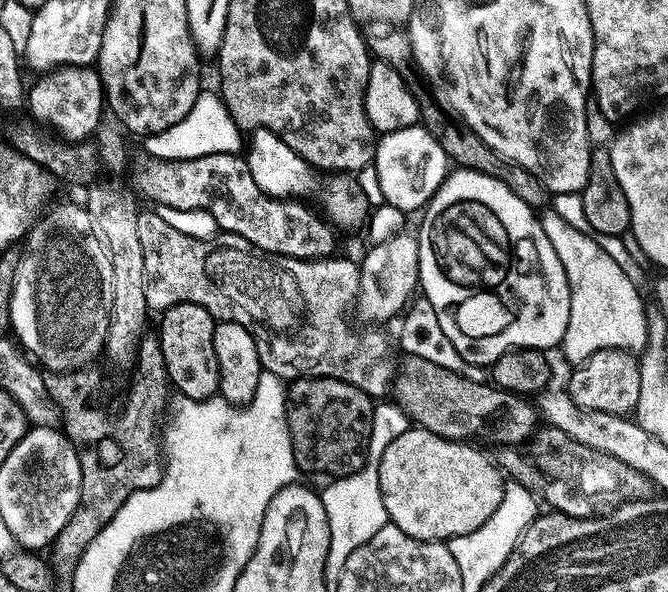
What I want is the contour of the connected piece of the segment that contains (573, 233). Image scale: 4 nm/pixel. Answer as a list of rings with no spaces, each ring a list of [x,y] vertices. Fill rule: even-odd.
[[[554,208],[545,209],[541,215],[540,230],[549,238],[551,253],[567,278],[566,317],[560,334],[565,358],[576,366],[598,349],[619,348],[628,353],[641,353],[647,341],[647,326],[644,300],[637,292],[637,285],[630,282],[587,231],[572,226]]]

